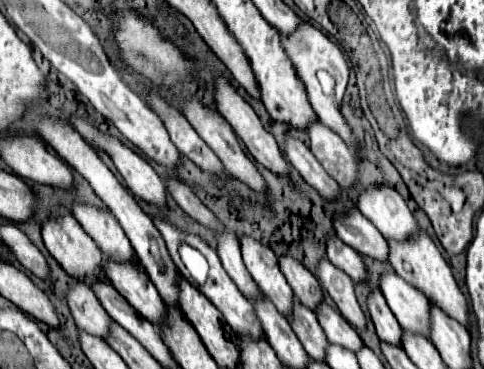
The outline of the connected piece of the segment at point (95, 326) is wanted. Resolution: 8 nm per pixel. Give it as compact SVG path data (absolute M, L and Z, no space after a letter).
M77 281L75 287L71 287L71 291L67 295L67 305L69 305L71 315L79 329L99 335L101 339L105 339L105 335L109 335L109 323L113 323L113 319L109 317L107 311L103 311L101 303L97 303L97 299L89 287L85 287L83 283Z

